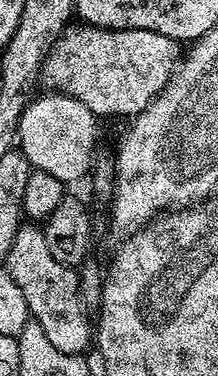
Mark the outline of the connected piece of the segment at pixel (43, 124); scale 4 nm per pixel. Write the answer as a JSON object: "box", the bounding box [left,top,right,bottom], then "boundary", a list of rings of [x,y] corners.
{"box":[17,91,98,185],"boundary":[[[47,91],[32,98],[21,113],[17,143],[33,169],[43,170],[66,185],[85,178],[95,163],[98,118],[73,96]]]}

